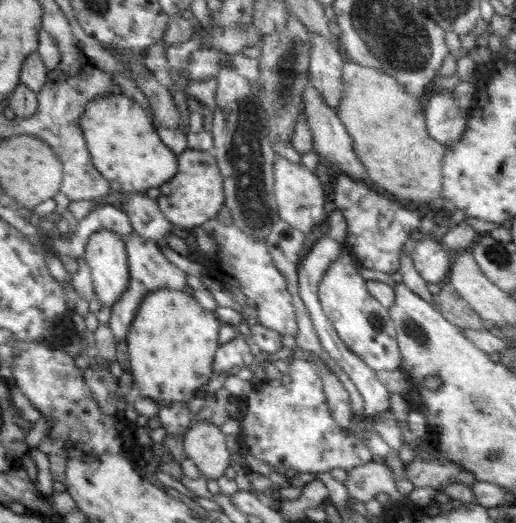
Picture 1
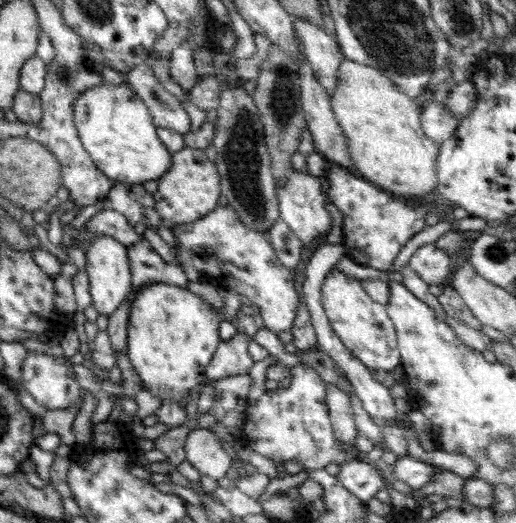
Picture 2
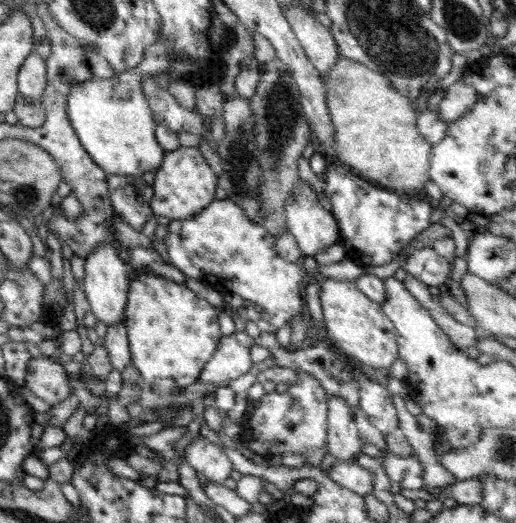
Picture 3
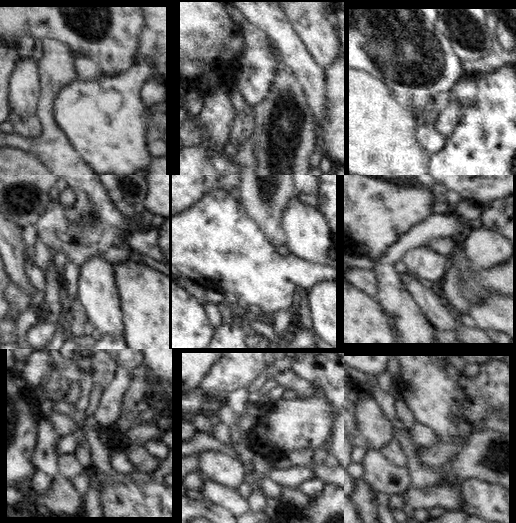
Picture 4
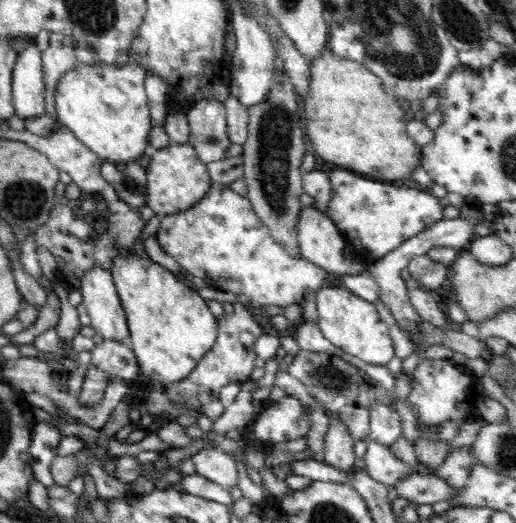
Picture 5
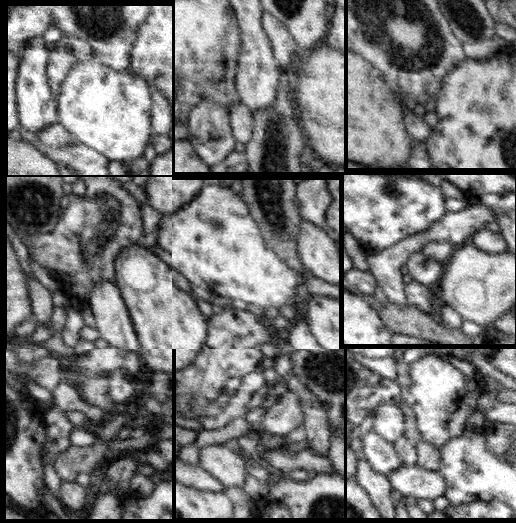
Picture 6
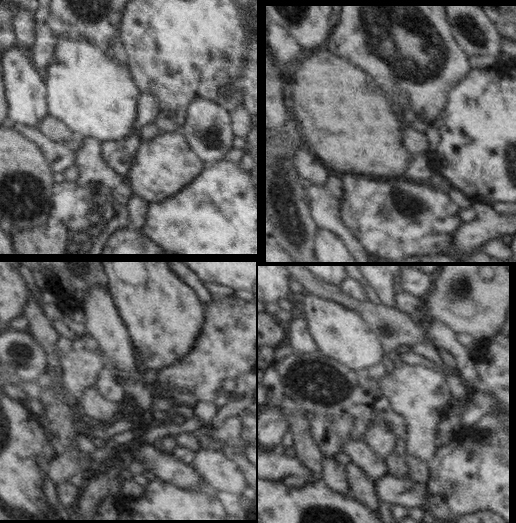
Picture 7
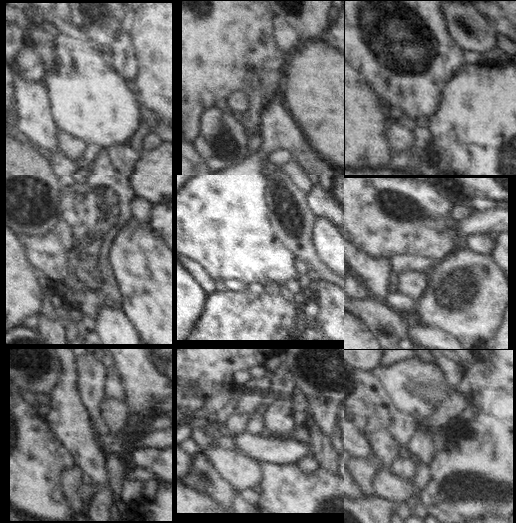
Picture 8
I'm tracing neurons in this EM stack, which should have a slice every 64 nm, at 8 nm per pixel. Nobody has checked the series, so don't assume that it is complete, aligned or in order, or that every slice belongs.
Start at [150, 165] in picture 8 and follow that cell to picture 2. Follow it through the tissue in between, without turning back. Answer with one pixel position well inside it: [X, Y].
[192, 189]

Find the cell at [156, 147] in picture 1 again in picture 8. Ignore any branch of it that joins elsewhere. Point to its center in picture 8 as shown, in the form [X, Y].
[89, 100]

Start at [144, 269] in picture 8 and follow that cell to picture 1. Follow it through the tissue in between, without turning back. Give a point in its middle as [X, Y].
[172, 344]

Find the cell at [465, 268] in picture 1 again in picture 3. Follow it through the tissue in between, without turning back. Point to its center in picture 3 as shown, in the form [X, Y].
[502, 314]

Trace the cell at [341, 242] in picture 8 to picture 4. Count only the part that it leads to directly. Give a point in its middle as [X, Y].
[308, 233]

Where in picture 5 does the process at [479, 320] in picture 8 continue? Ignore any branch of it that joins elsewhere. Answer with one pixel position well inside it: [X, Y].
[483, 292]

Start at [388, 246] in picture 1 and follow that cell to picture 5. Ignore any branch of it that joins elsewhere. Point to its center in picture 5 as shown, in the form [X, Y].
[374, 217]

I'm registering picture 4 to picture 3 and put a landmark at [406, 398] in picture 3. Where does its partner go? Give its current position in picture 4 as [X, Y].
[398, 405]

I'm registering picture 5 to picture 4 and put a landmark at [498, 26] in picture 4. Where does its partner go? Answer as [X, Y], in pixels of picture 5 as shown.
[493, 18]

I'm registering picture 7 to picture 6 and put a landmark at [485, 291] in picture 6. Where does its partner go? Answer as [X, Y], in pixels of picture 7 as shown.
[479, 300]

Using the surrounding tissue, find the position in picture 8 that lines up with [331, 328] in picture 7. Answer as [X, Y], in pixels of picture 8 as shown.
[342, 315]

